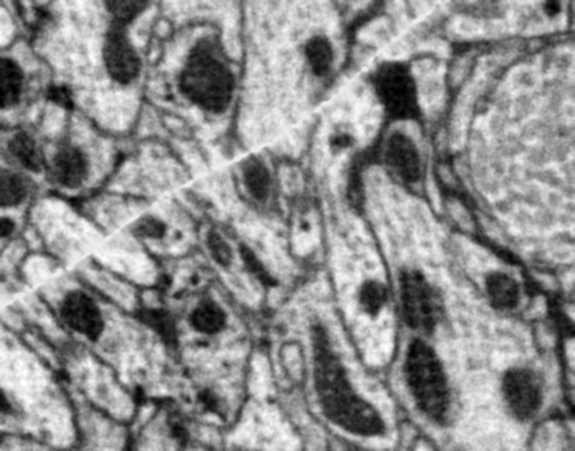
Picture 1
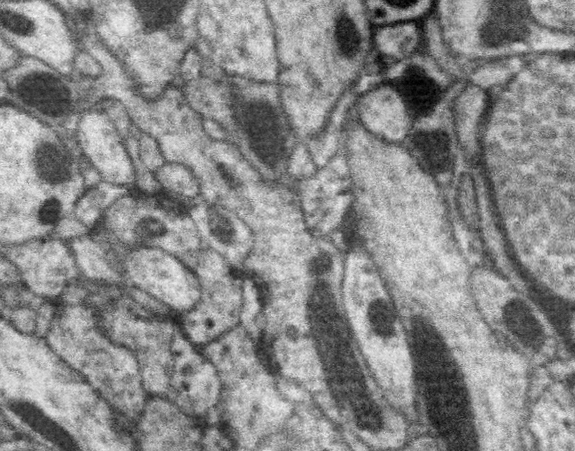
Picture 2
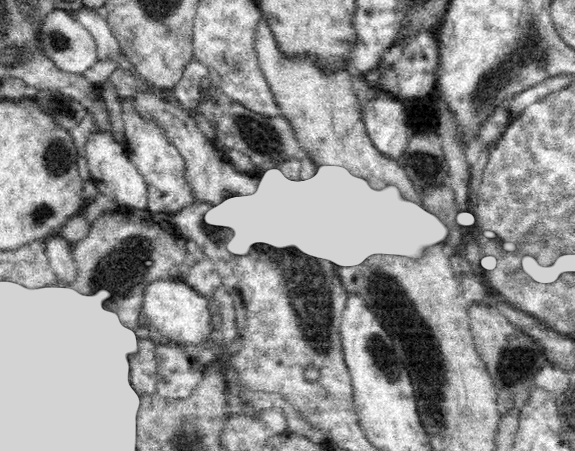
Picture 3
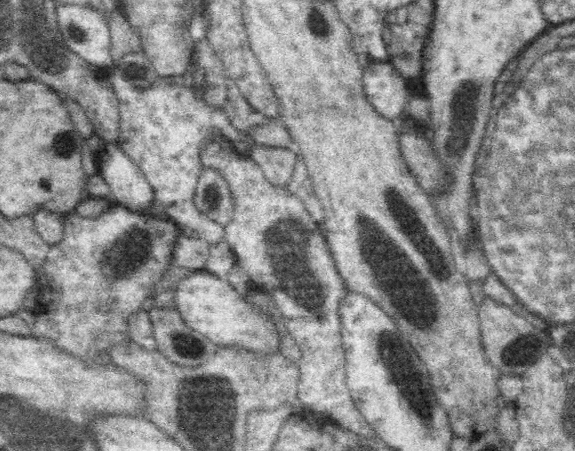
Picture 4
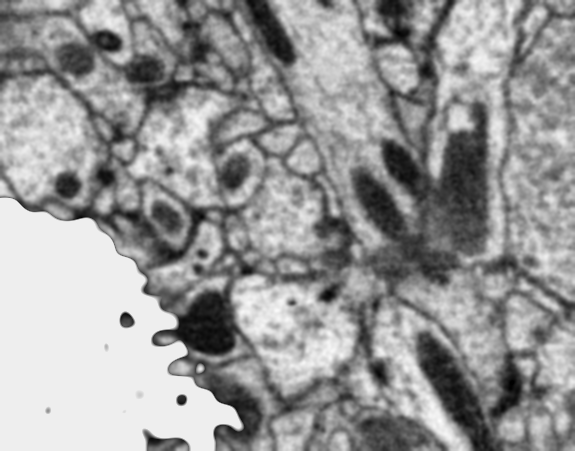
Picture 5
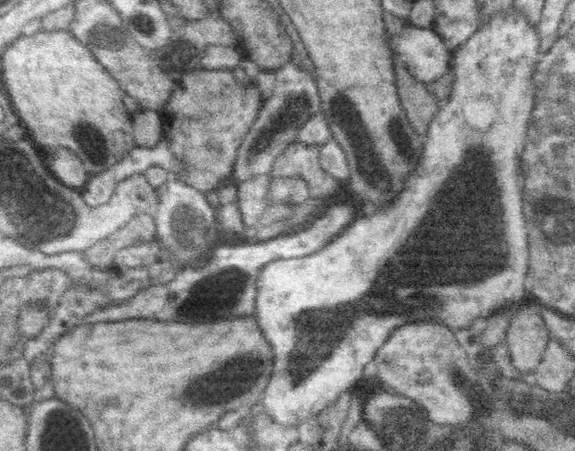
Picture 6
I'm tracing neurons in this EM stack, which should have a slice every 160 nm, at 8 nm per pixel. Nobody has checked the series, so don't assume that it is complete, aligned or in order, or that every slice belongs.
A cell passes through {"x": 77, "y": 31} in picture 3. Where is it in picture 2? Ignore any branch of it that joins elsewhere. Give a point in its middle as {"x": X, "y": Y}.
{"x": 33, "y": 27}

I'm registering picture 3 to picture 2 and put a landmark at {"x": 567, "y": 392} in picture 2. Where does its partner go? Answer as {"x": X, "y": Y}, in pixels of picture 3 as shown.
{"x": 552, "y": 420}

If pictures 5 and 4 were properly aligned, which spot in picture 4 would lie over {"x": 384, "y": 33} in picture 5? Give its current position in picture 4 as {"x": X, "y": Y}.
{"x": 374, "y": 46}

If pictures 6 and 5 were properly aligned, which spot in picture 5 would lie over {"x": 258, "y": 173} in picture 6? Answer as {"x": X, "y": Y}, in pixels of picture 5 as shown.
{"x": 247, "y": 177}

